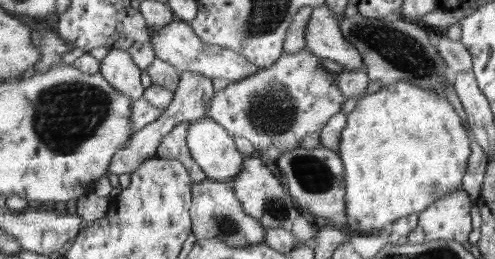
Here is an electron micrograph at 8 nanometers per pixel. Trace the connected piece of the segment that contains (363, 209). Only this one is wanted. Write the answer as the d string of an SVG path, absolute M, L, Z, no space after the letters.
M399 81L357 101L340 137L340 158L345 168L348 231L369 232L393 225L399 218L419 214L443 196L460 188L469 157L469 130L461 127L453 107L443 93L423 90Z

